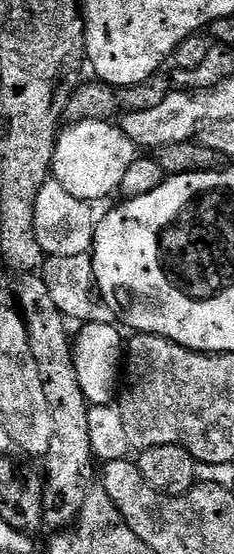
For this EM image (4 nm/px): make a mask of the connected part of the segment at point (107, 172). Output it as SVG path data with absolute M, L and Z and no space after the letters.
M100 118L86 122L74 122L66 125L57 136L53 153L52 181L63 184L63 188L67 188L67 192L71 192L71 196L90 204L97 204L100 198L105 198L113 192L115 194L120 189L127 168L131 168L131 164L139 156L139 147L130 140L128 133L122 127L120 130L111 123L112 121Z

